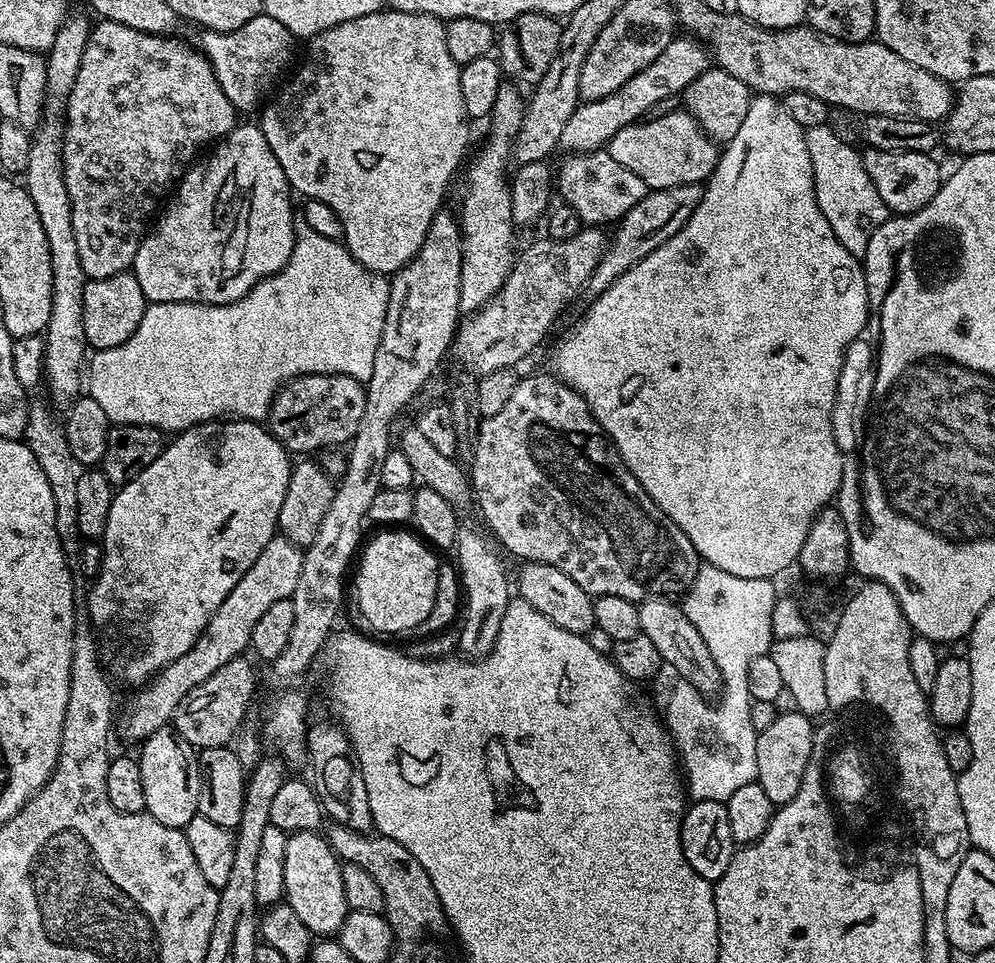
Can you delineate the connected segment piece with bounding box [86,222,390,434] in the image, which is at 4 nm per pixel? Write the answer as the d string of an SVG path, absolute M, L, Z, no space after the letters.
M303 222L296 225L297 238L294 242L294 250L282 266L273 276L268 276L262 282L255 284L240 300L229 304L191 304L190 302L158 302L149 303L144 311L142 322L138 322L138 330L113 348L101 348L91 353L86 364L86 392L93 396L106 410L109 421L113 425L141 424L142 426L154 426L165 434L179 434L195 424L210 424L223 421L225 418L238 420L254 420L264 422L268 419L268 412L272 408L272 400L284 385L300 376L310 374L342 374L355 380L366 382L370 374L374 374L374 356L378 354L378 348L382 342L382 330L386 322L386 310L390 302L389 277L380 272L366 270L350 254L350 250L344 247L339 240L322 238L322 234L312 232L310 226Z

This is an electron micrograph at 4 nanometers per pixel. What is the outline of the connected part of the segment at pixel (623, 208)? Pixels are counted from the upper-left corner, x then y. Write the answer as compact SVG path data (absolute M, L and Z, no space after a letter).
M606 150L581 152L567 157L569 160L558 168L558 196L563 203L578 210L584 226L612 226L622 219L650 190L638 174L626 170Z

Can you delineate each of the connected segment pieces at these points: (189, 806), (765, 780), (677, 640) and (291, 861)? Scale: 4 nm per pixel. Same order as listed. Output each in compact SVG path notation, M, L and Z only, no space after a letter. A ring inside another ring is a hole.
M165 726L150 734L139 745L138 759L142 770L142 791L146 793L144 811L158 818L162 826L183 829L198 814L200 797L200 757L197 749L176 732L175 727Z
M782 712L774 718L774 723L756 733L757 736L757 776L755 783L766 790L773 806L790 802L802 786L802 774L810 762L811 744L814 742L814 724L803 712Z
M650 596L639 601L638 622L640 631L654 646L658 646L658 654L665 665L668 664L681 676L681 681L705 694L719 693L722 685L720 671L714 666L714 658L710 658L710 650L706 650L706 642L702 642L702 634L698 634L694 622L686 618L683 607L675 599L667 596Z
M319 831L293 832L286 842L284 900L306 922L313 937L332 938L339 933L350 911L342 887L341 859Z

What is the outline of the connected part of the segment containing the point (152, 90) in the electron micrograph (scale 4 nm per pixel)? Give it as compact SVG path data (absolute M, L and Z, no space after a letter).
M100 20L88 35L86 50L82 54L82 66L74 82L74 90L70 90L66 101L64 145L62 146L64 181L66 190L70 194L70 210L74 218L74 239L78 242L78 258L82 258L82 270L88 280L110 278L114 274L131 269L134 258L138 254L138 246L149 231L150 221L157 215L158 209L165 203L169 193L175 189L180 177L197 159L196 151L203 144L211 145L213 142L223 140L238 123L238 109L230 102L230 98L226 98L226 94L222 94L222 86L218 86L218 78L214 74L210 61L204 57L195 43L187 44L178 37L179 35L176 34L167 36L148 34L142 30L134 30L134 26L122 26L122 22L113 20Z

